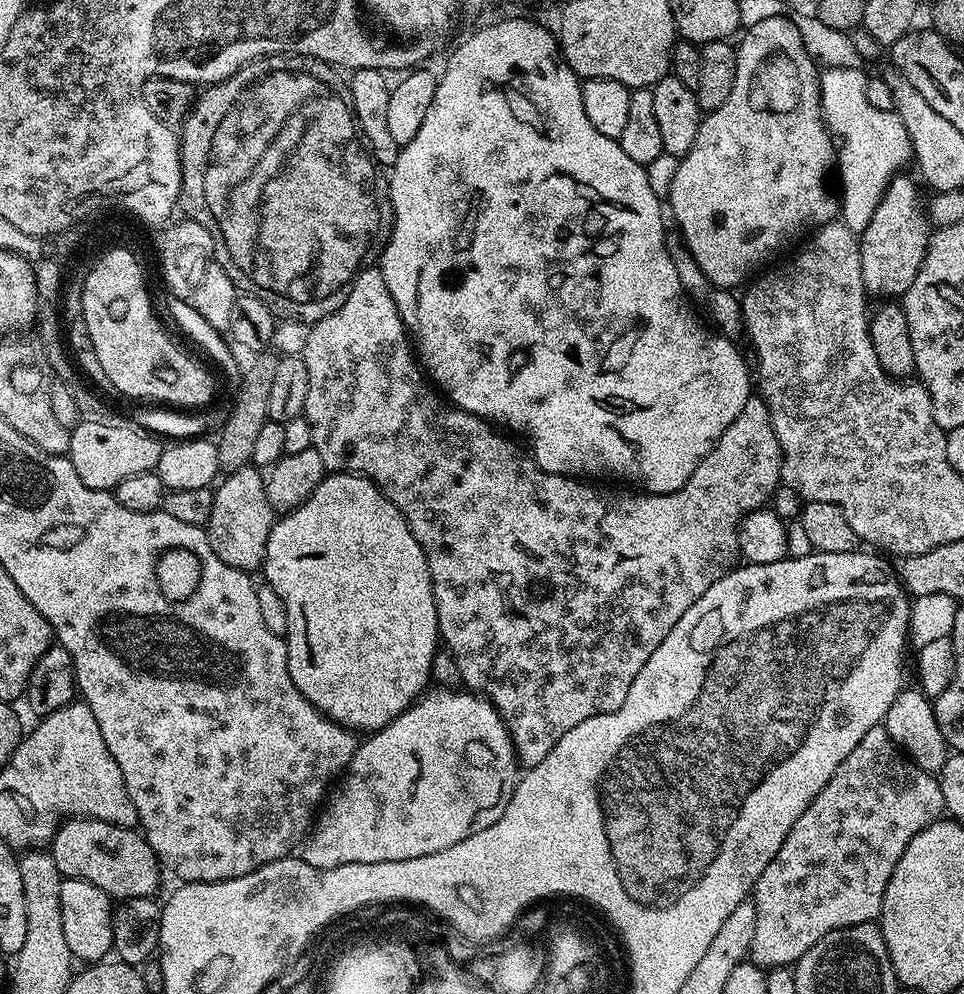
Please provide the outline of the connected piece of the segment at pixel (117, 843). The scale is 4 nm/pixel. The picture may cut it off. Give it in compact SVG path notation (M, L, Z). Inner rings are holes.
M69 818L53 834L50 851L61 876L90 882L113 901L155 897L160 888L160 859L136 828L114 826L101 820Z

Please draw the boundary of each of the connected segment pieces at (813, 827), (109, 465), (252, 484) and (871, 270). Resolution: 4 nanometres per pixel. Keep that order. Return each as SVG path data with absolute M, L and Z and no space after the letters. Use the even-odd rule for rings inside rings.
M883 726L866 730L866 738L862 738L862 742L858 742L858 746L854 746L854 750L850 750L850 754L846 754L846 759L843 760L842 766L838 766L834 778L830 778L830 782L826 782L826 786L818 794L818 798L814 798L814 802L810 802L810 806L804 811L802 818L798 818L798 822L794 822L790 834L786 834L786 842L782 842L778 854L774 854L770 866L766 866L766 870L762 870L762 874L758 878L754 889L756 921L754 922L754 938L750 953L751 963L759 964L765 970L792 966L802 958L802 954L806 954L806 950L810 950L810 946L822 942L822 938L826 938L826 934L850 926L879 921L882 898L886 894L890 874L894 874L894 866L898 866L898 858L902 858L902 854L906 850L906 846L910 846L914 834L926 830L926 826L941 819L944 811L945 805L939 779L931 772L924 772L907 756L903 755Z
M84 418L75 428L71 429L71 434L66 457L67 463L71 464L73 472L78 474L78 478L82 482L86 482L88 488L97 488L105 493L115 490L118 482L122 482L122 478L130 478L130 474L155 472L158 458L162 458L165 450L161 437L153 435L133 422L119 424L116 420L88 420L88 418Z
M247 466L227 473L214 488L214 510L210 510L206 525L208 544L217 560L223 562L226 568L238 569L241 574L251 573L251 568L259 569L263 565L266 542L274 523L264 481L265 477L255 467Z
M897 174L880 193L874 218L859 233L862 282L865 293L875 298L900 298L918 276L930 239L930 221L925 205L920 204L921 185L915 179Z

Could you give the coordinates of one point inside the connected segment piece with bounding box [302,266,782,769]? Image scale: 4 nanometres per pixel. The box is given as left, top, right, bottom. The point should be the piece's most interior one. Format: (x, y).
(551, 593)

